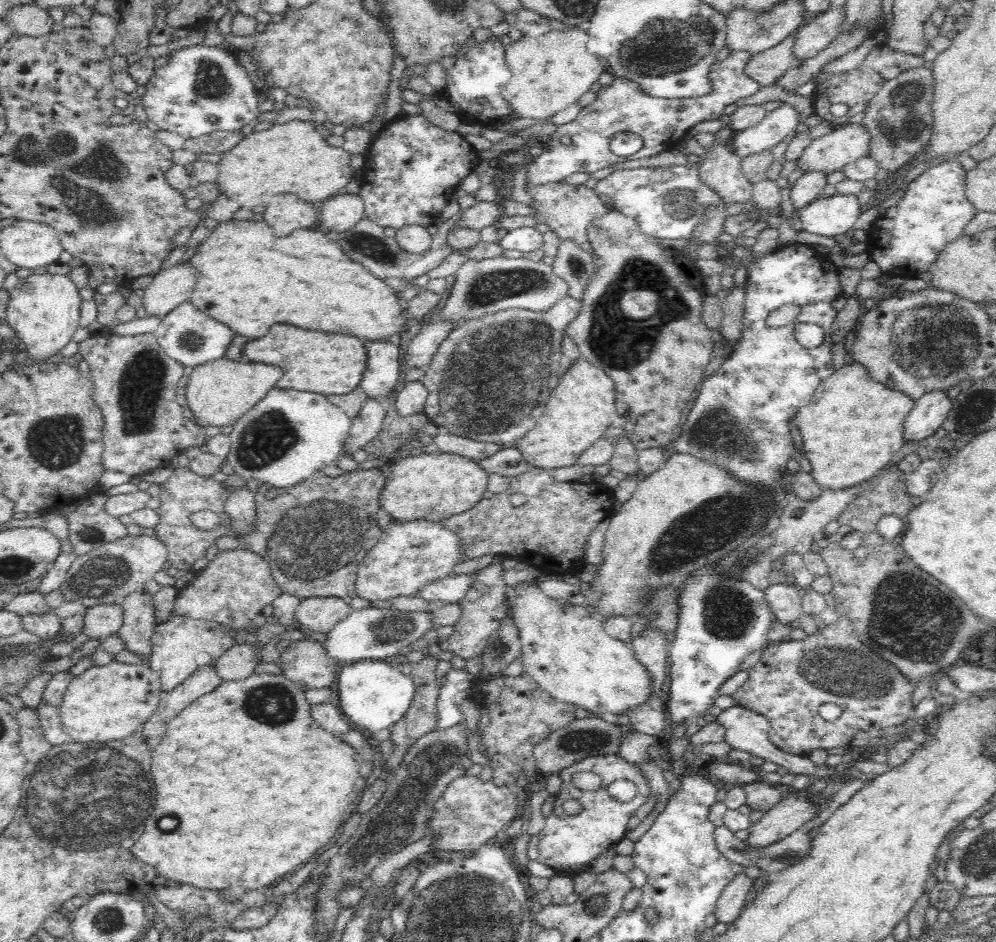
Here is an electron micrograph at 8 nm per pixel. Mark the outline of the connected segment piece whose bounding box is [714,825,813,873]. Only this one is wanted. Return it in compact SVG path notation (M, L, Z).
M723 825L715 829L714 839L716 839L717 849L734 864L740 864L740 866L744 868L755 866L755 868L758 868L758 873L763 871L767 873L782 872L782 870L786 870L786 868L790 868L790 866L802 862L802 860L810 854L813 839L812 836L809 836L809 831L810 826L802 826L802 828L786 836L784 840L776 842L776 844L770 844L770 846L766 847L752 847L748 846L746 841L738 840L738 838L734 836L735 833Z

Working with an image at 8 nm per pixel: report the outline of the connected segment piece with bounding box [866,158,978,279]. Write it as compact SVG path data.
M956 158L938 165L931 166L921 175L909 182L902 202L886 210L868 228L868 240L866 241L866 252L870 255L887 278L904 277L907 279L919 277L924 272L929 272L936 263L940 251L954 240L958 240L964 232L968 223L974 220L978 214L977 209L965 195L966 173L962 163Z

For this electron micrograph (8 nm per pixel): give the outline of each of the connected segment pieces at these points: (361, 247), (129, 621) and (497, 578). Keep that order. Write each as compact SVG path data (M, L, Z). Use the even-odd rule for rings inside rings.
M471 194L459 197L457 201L461 207L460 211L446 222L437 223L438 230L434 236L435 242L430 248L430 251L424 255L412 255L404 251L404 249L400 249L396 238L388 238L388 236L384 234L383 226L376 224L376 222L368 218L360 220L360 222L358 222L356 226L352 226L350 230L340 233L340 236L336 238L336 242L342 247L342 251L344 251L346 256L352 256L354 261L362 264L362 266L366 267L366 269L372 272L377 278L394 283L412 282L414 279L418 278L418 276L426 275L429 271L437 268L447 256L455 252L448 243L448 234L461 220L462 214L464 214L466 209L477 203L476 198Z
M138 590L123 601L123 625L117 632L125 648L148 661L152 654L152 636L157 622L153 594Z
M496 555L494 560L476 574L471 593L467 594L458 605L462 607L462 616L454 624L454 634L439 643L441 650L449 650L453 656L460 656L466 661L476 659L486 651L488 639L500 628L502 619L507 615L508 601L504 590L507 588L502 572L505 556Z

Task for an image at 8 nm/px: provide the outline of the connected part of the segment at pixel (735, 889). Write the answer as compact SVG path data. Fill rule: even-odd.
M744 873L737 874L730 880L730 884L724 886L724 890L720 892L720 898L716 900L716 910L714 910L717 922L732 924L740 916L742 908L746 906L746 898L753 889L753 879L754 877Z

